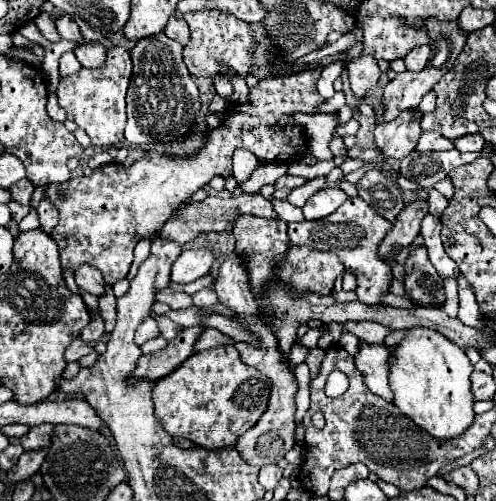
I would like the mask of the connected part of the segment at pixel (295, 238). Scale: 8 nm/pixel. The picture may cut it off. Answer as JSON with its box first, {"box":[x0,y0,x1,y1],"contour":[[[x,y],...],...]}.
{"box":[289,196,393,304],"contour":[[[359,196],[347,198],[337,212],[333,212],[329,218],[313,220],[313,222],[299,222],[289,224],[289,238],[291,244],[303,246],[309,244],[323,252],[333,252],[341,258],[347,270],[353,272],[357,280],[357,298],[365,304],[379,304],[379,298],[388,293],[390,282],[393,279],[391,267],[381,260],[377,254],[377,246],[381,244],[381,238],[393,228],[393,222],[379,216],[369,204],[365,204]]]}

